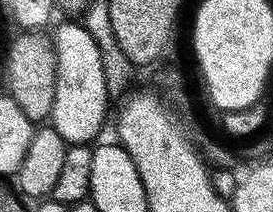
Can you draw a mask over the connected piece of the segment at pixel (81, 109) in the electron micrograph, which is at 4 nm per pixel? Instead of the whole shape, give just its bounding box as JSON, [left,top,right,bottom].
[48,22,112,145]

